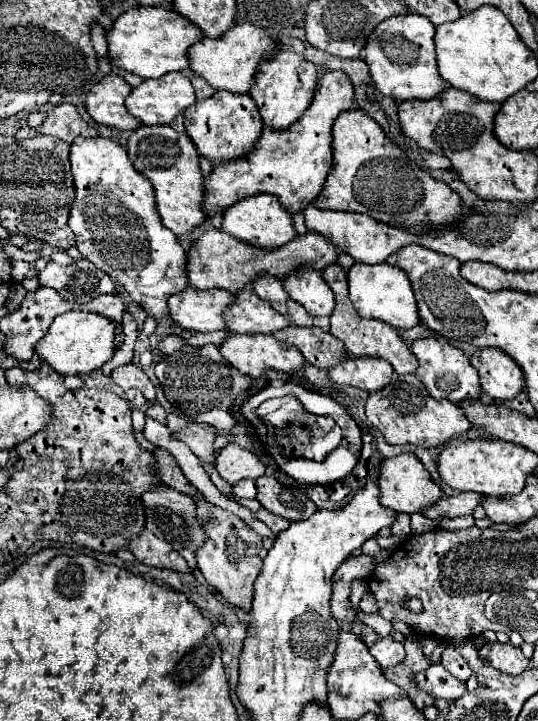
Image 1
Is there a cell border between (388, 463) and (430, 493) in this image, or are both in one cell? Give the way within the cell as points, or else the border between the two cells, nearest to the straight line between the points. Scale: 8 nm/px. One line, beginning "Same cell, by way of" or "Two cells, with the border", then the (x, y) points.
Same cell, by way of (409, 484)

